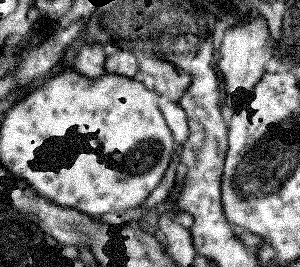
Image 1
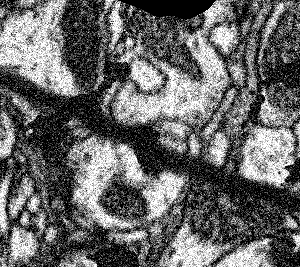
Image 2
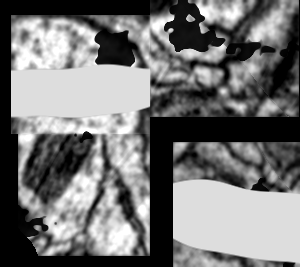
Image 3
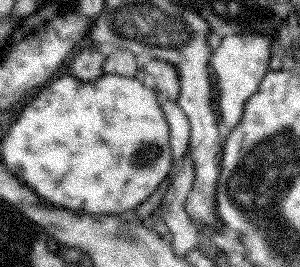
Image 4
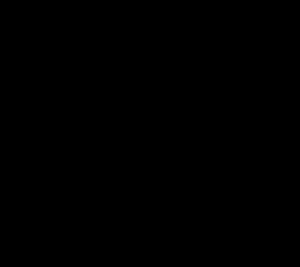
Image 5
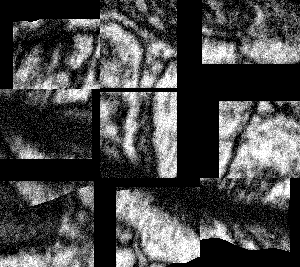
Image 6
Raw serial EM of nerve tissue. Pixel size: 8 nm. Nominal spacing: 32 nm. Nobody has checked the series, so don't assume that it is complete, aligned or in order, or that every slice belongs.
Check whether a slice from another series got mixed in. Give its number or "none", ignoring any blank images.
2

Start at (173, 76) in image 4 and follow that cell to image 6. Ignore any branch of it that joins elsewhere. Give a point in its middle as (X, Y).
(105, 117)

